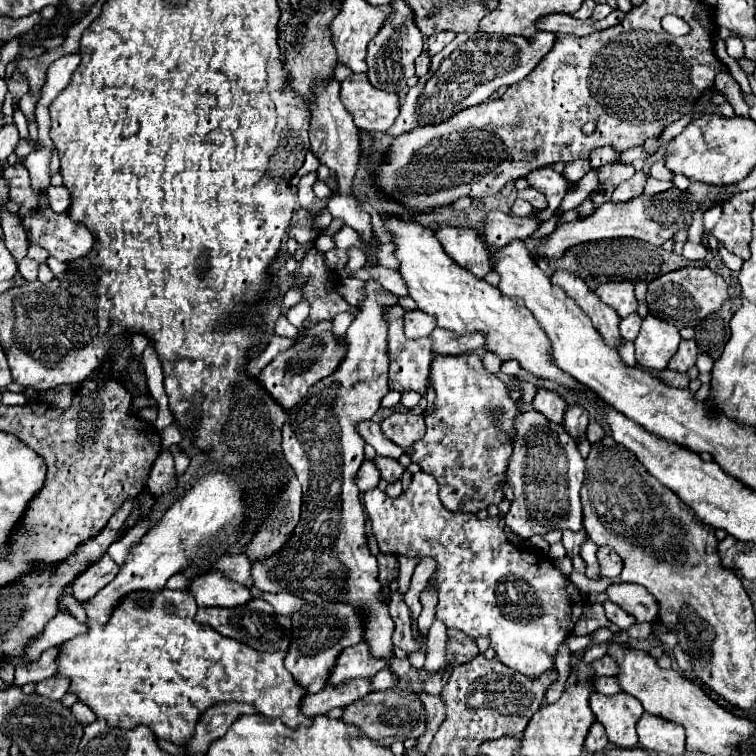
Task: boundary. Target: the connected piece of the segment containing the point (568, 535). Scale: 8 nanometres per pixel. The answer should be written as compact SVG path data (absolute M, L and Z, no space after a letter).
M564 530L564 536L562 536L562 544L568 552L568 556L576 556L580 554L580 548L582 544L588 540L588 534L584 530L580 532L572 532L572 530Z

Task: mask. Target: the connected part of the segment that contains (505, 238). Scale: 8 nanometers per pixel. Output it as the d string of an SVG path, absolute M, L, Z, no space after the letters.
M490 210L484 220L484 238L488 240L488 248L504 248L512 240L526 240L538 228L536 214L528 218L507 216L500 210Z

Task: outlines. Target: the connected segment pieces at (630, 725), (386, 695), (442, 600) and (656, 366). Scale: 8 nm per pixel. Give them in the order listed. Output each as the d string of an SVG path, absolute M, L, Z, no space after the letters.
M626 692L604 696L604 694L592 694L590 708L596 716L596 720L606 728L606 736L610 744L618 748L634 748L638 744L636 736L636 720L642 716L644 708Z
M408 688L396 690L380 690L372 692L350 706L344 708L344 722L358 726L364 734L376 740L382 746L390 746L392 742L404 742L408 738L420 738L426 732L426 710L422 706L420 696Z
M424 472L414 474L410 488L396 500L388 498L380 488L364 492L362 500L366 514L372 520L380 552L396 556L416 556L418 560L432 556L436 560L438 620L442 620L448 628L462 630L472 638L488 636L498 660L528 678L540 678L542 674L554 670L554 656L558 652L558 646L570 636L574 624L580 620L584 598L576 584L572 584L568 576L564 576L552 562L548 562L548 558L540 550L516 548L512 542L508 542L506 534L498 526L498 516L478 520L476 514L448 512L440 504L436 480L432 480L432 476Z
M646 316L640 326L640 334L634 340L636 346L636 362L648 370L664 370L670 358L676 354L680 344L680 332L676 326L658 320L654 316Z

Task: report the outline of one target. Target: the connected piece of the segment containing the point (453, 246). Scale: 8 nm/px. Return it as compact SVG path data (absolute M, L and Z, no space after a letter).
M444 226L438 228L434 236L440 240L442 248L454 262L470 270L476 278L484 278L492 270L488 264L490 256L484 248L484 240L480 238L478 230Z

